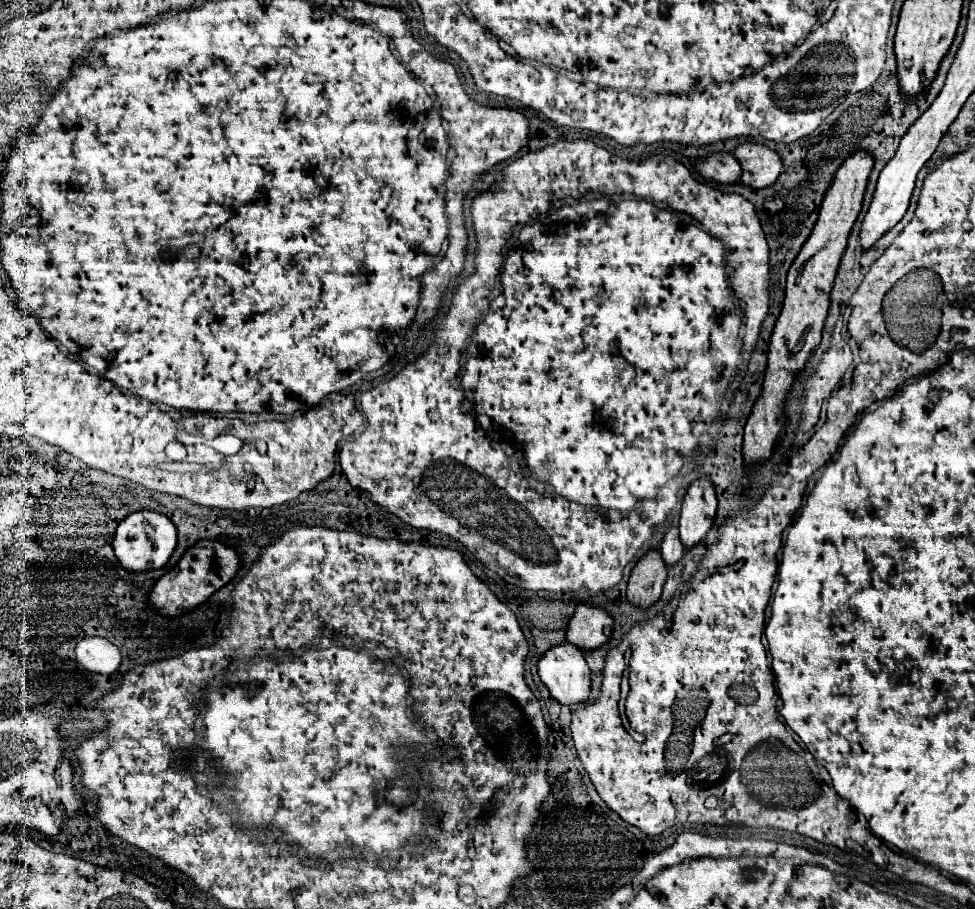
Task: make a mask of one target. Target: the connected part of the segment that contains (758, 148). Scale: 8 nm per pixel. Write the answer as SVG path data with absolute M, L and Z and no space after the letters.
M742 144L734 156L742 166L742 182L750 188L768 188L780 176L782 160L764 144Z

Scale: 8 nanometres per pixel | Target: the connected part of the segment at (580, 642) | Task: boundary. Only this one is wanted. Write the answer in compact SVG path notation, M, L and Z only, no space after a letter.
M578 606L576 614L572 616L566 632L566 640L576 644L580 650L590 652L602 648L612 636L614 620L600 608Z

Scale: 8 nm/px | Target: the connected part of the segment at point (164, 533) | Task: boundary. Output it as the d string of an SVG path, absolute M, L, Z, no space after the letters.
M134 512L120 522L120 530L114 536L114 554L124 570L148 572L162 568L176 548L174 524L158 512Z

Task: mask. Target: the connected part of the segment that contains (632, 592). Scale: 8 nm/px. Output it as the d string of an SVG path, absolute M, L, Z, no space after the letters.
M650 550L630 572L628 602L636 608L650 608L660 600L662 586L666 582L666 568L658 550Z

